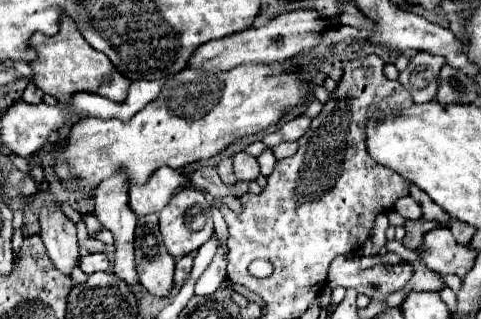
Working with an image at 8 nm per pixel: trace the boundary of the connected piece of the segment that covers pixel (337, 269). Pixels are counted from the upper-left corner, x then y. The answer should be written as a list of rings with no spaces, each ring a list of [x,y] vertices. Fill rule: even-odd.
[[[349,253],[337,257],[329,267],[327,285],[335,289],[335,285],[351,287],[357,293],[367,295],[371,301],[385,301],[391,293],[405,287],[405,283],[413,275],[413,265],[375,265],[371,269],[359,267],[359,253]]]

